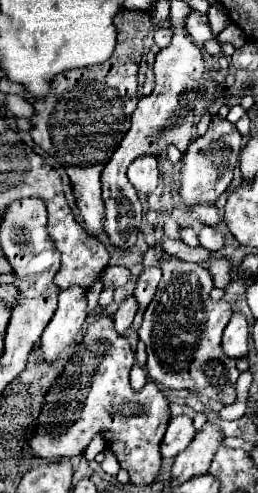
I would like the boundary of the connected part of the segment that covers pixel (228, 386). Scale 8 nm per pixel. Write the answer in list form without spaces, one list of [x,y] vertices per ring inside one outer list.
[[[162,258],[162,282],[154,302],[144,312],[142,326],[138,330],[140,340],[146,344],[148,380],[166,388],[182,390],[182,384],[190,392],[208,396],[224,406],[236,402],[236,380],[240,376],[236,362],[220,350],[222,332],[232,316],[228,302],[210,300],[212,276],[200,264],[188,264],[178,258]]]

